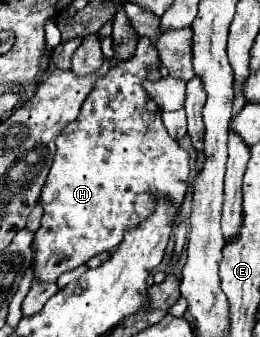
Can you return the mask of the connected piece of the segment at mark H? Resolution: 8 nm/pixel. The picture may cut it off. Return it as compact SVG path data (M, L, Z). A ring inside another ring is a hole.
M141 37L135 57L117 63L109 73L95 81L95 87L87 95L79 117L57 137L57 153L47 175L47 183L41 191L43 221L33 241L35 279L55 281L61 273L87 263L93 255L113 251L127 231L135 229L153 213L155 197L167 197L175 205L183 203L189 177L189 155L173 137L169 137L167 129L163 127L159 107L147 97L141 85L147 79L147 67L157 63L159 53L155 45L147 37Z

